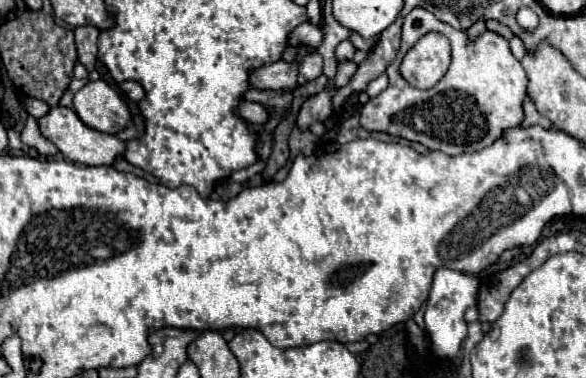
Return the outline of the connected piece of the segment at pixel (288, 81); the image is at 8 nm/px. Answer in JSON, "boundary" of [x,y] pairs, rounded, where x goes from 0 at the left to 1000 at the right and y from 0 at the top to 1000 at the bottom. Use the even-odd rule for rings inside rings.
{"boundary":[[[509,143],[505,164],[491,169],[485,159],[447,175],[433,190],[427,190],[427,228],[440,238],[485,238],[498,243],[505,233],[505,201],[509,201],[509,164],[515,143]]]}

